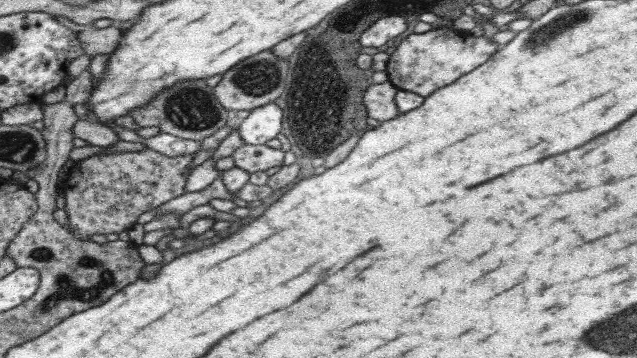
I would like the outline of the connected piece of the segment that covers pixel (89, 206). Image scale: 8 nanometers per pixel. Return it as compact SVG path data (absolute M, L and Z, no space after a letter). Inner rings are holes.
M150 148L146 150L112 152L107 154L94 154L82 161L75 162L70 179L62 185L68 216L69 231L78 240L88 240L91 235L119 234L129 230L138 217L150 209L158 208L163 203L186 193L184 187L191 171L194 154L169 157Z

